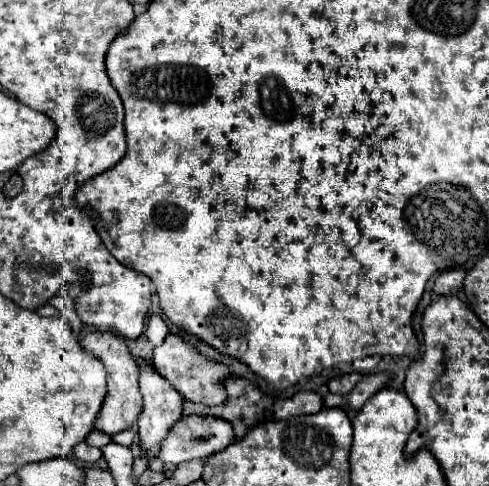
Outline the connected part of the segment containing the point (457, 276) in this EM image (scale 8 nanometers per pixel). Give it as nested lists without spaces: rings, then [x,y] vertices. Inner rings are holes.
[[[462,270],[442,272],[436,278],[436,282],[434,282],[434,292],[436,294],[456,294],[456,296],[462,296],[464,294],[464,276],[466,276],[466,272],[462,272]]]

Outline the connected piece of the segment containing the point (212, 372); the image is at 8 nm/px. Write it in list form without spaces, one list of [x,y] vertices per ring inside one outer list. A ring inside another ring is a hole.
[[[168,334],[166,340],[160,346],[154,348],[152,366],[188,402],[200,402],[200,404],[206,404],[206,406],[218,406],[218,404],[222,404],[226,400],[226,392],[222,388],[222,380],[230,376],[230,370],[224,364],[210,362],[208,358],[204,358],[204,356],[196,354],[194,350],[190,350],[180,336]]]

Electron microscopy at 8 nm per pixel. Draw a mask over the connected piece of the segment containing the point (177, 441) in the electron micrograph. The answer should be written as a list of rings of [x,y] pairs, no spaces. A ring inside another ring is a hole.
[[[188,416],[174,424],[158,454],[168,468],[194,458],[208,458],[234,442],[232,426],[222,418]]]

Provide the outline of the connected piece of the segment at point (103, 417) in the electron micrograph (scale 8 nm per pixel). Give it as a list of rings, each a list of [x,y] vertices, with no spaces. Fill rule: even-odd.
[[[94,330],[94,332],[86,332],[80,338],[80,344],[82,344],[84,350],[98,356],[104,362],[106,370],[108,370],[108,394],[104,398],[100,416],[96,420],[96,428],[106,432],[108,436],[114,436],[114,434],[118,434],[122,430],[132,428],[134,422],[138,420],[140,410],[142,410],[142,394],[140,394],[140,388],[138,388],[140,366],[134,360],[134,356],[130,354],[130,348],[126,346],[124,338],[118,336],[118,334],[112,334],[112,332]]]

